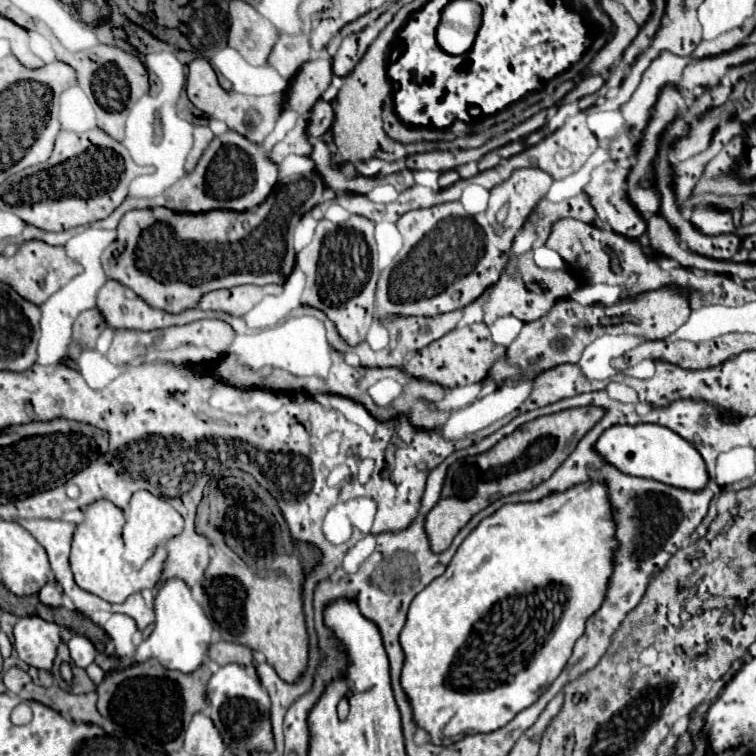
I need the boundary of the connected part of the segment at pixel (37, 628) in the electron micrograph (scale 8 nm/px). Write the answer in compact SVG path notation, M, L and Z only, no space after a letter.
M38 616L18 618L14 626L14 648L22 662L38 670L52 672L56 648L60 644L60 626Z

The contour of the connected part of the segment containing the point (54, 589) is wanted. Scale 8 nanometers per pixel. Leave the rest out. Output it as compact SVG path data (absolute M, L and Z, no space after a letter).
M46 584L40 592L38 592L38 598L42 604L50 606L50 608L60 608L62 606L62 590L54 584Z

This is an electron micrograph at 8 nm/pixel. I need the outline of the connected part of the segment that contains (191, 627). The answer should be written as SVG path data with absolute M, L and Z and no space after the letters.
M166 580L154 600L154 612L158 614L156 622L154 622L154 630L152 634L138 646L136 650L136 662L146 662L148 658L156 658L166 670L180 670L182 674L192 674L194 670L198 670L208 656L208 646L214 642L212 640L212 626L208 622L208 618L204 616L204 610L198 606L198 602L192 598L192 592L188 590L188 586L182 580Z

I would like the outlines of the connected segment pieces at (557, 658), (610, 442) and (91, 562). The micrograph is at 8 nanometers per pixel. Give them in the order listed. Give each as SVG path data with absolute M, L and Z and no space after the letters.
M588 480L582 484L576 484L564 492L552 492L544 496L542 500L536 502L516 502L516 504L506 504L488 518L484 518L460 544L456 550L452 562L448 564L446 572L432 580L410 604L408 610L408 620L406 626L400 634L400 644L406 654L404 668L402 668L402 688L412 704L414 710L414 720L418 726L430 732L430 738L434 744L448 746L454 744L456 740L468 736L468 734L478 734L478 732L494 732L502 726L506 726L518 712L528 708L538 700L544 690L560 676L564 670L568 658L572 656L572 648L576 640L584 634L586 620L600 610L606 592L608 592L608 582L614 572L614 556L616 550L620 548L620 542L616 538L616 520L614 520L614 510L612 502L608 502L608 486L600 480Z
M636 424L636 426L612 426L596 442L600 456L620 468L626 474L658 480L682 490L700 492L708 486L708 470L700 452L676 432L658 424Z
M98 500L84 510L84 522L80 526L76 526L72 552L70 552L70 566L72 566L74 582L82 590L96 594L102 600L112 602L112 604L122 604L128 596L132 596L136 592L156 588L156 584L160 584L160 580L162 580L162 570L164 570L166 556L168 556L166 548L158 546L152 560L148 562L148 566L142 568L142 572L134 570L128 562L124 562L120 558L120 552L124 550L122 526L124 526L122 510L118 510L112 502Z

